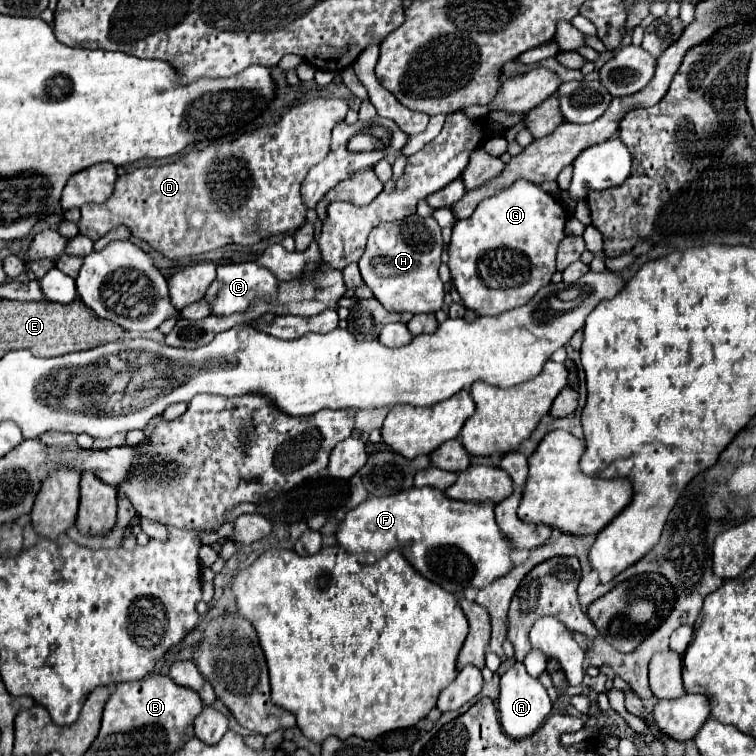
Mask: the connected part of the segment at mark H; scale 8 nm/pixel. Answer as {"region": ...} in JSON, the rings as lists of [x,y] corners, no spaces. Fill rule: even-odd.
{"region":[[[409,215],[403,221],[381,223],[369,233],[365,253],[359,261],[359,271],[365,285],[373,291],[375,299],[385,309],[409,313],[437,313],[443,307],[445,295],[443,283],[439,279],[441,247],[443,247],[441,227],[433,217],[421,221],[417,219],[417,215]]]}

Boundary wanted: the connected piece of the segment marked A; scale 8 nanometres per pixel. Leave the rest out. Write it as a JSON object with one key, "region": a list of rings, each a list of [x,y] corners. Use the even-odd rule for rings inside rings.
{"region":[[[515,663],[505,675],[501,675],[501,695],[499,695],[499,719],[509,737],[523,739],[535,733],[541,723],[551,713],[551,699],[541,681],[527,673],[523,663]]]}

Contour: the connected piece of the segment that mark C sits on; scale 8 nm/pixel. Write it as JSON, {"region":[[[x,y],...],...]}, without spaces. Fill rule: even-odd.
{"region":[[[255,261],[219,265],[217,277],[205,293],[205,301],[209,303],[211,313],[217,317],[227,317],[233,313],[245,313],[257,299],[271,301],[273,297],[277,297],[277,279],[273,277],[273,273],[269,269],[263,269]]]}

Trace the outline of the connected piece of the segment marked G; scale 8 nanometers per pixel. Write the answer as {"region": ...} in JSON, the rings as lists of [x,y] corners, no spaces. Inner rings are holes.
{"region":[[[521,179],[501,193],[481,201],[469,219],[457,221],[449,243],[449,269],[465,309],[475,311],[479,317],[497,317],[505,311],[525,305],[541,287],[551,283],[555,273],[555,253],[557,245],[565,237],[567,219],[569,213],[563,209],[561,201],[543,191],[541,185]]]}

